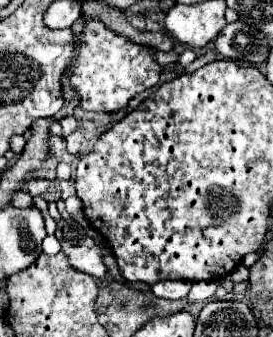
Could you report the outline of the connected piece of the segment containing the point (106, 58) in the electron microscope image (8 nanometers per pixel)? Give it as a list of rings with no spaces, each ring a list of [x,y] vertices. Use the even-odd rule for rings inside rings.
[[[93,19],[85,23],[81,35],[81,49],[69,67],[69,83],[81,95],[81,107],[97,113],[111,113],[127,105],[127,101],[141,91],[157,85],[161,65],[145,51],[143,45],[135,45],[125,37],[107,29],[101,21]]]

